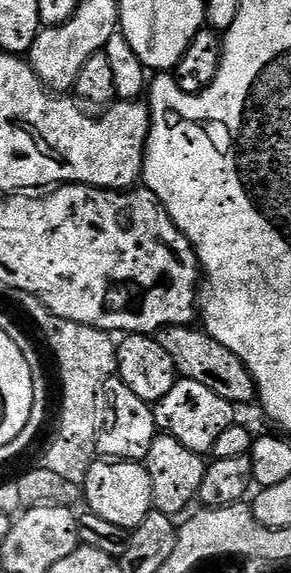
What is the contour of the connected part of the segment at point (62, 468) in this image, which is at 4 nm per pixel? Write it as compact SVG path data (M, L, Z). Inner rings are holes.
M23 295L22 308L38 320L54 356L58 359L58 376L62 379L62 413L58 416L58 433L54 441L46 448L40 460L41 467L60 474L67 482L79 486L85 485L86 475L98 456L96 442L96 390L103 382L111 379L118 370L118 349L111 333L102 332L99 328L84 326L52 314L36 296Z

